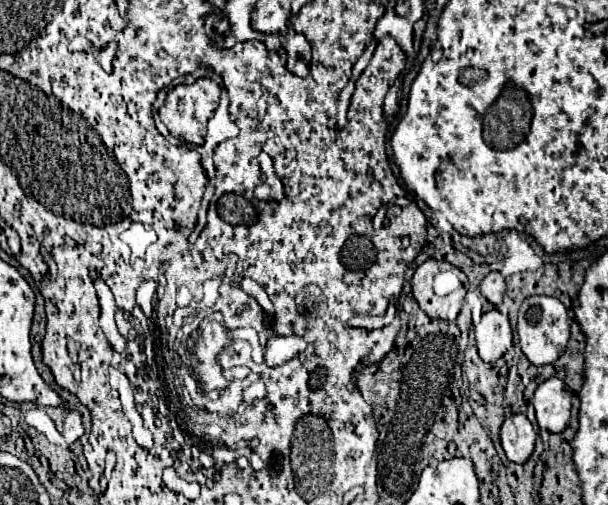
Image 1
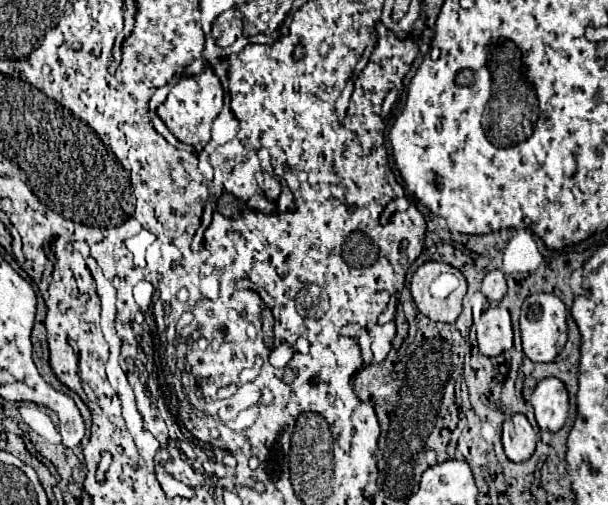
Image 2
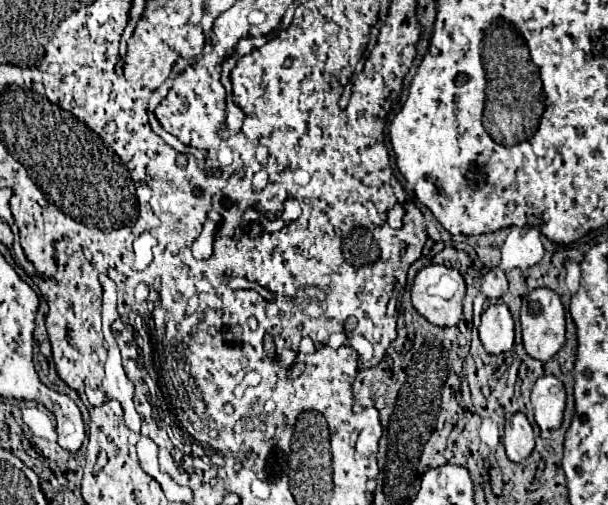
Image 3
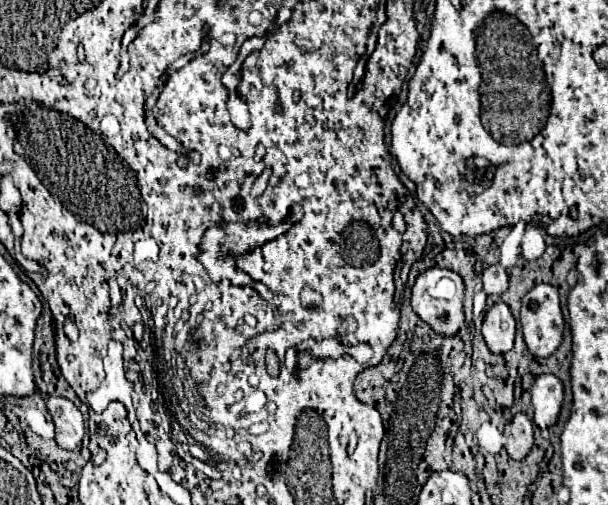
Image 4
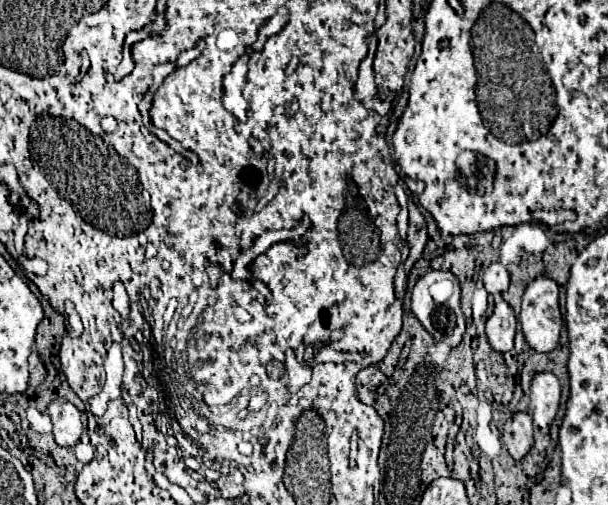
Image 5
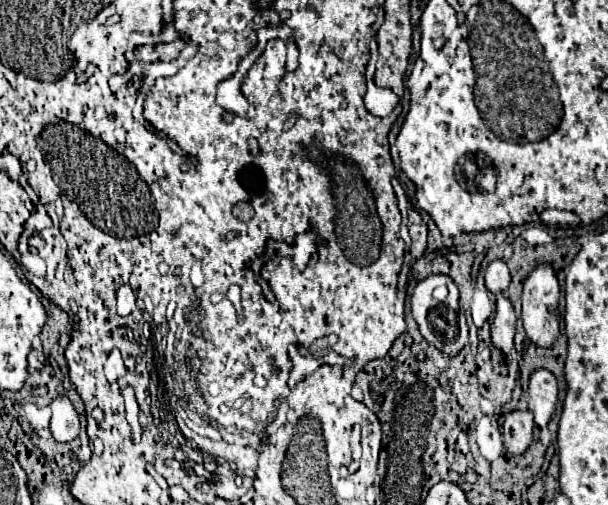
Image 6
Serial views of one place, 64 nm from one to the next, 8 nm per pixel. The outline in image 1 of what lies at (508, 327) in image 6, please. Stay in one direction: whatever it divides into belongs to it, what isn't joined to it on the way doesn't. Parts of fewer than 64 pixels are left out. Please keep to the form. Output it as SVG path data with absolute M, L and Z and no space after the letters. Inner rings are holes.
M490 310L482 314L482 320L474 328L476 348L484 362L494 362L512 348L512 328L508 314Z

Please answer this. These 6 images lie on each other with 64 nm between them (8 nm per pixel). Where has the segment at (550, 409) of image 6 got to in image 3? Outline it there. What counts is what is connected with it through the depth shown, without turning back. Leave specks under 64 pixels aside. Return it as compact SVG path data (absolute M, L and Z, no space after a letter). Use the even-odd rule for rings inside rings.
M546 374L536 380L532 388L532 406L536 424L542 430L552 430L562 424L564 404L566 404L566 392L556 376Z

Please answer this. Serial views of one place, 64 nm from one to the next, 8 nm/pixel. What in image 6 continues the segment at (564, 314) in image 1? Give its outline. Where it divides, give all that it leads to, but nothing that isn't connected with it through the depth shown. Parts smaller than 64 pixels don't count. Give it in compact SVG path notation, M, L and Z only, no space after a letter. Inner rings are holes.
M542 262L524 280L522 322L528 338L548 348L558 336L558 298L560 286L552 264Z

